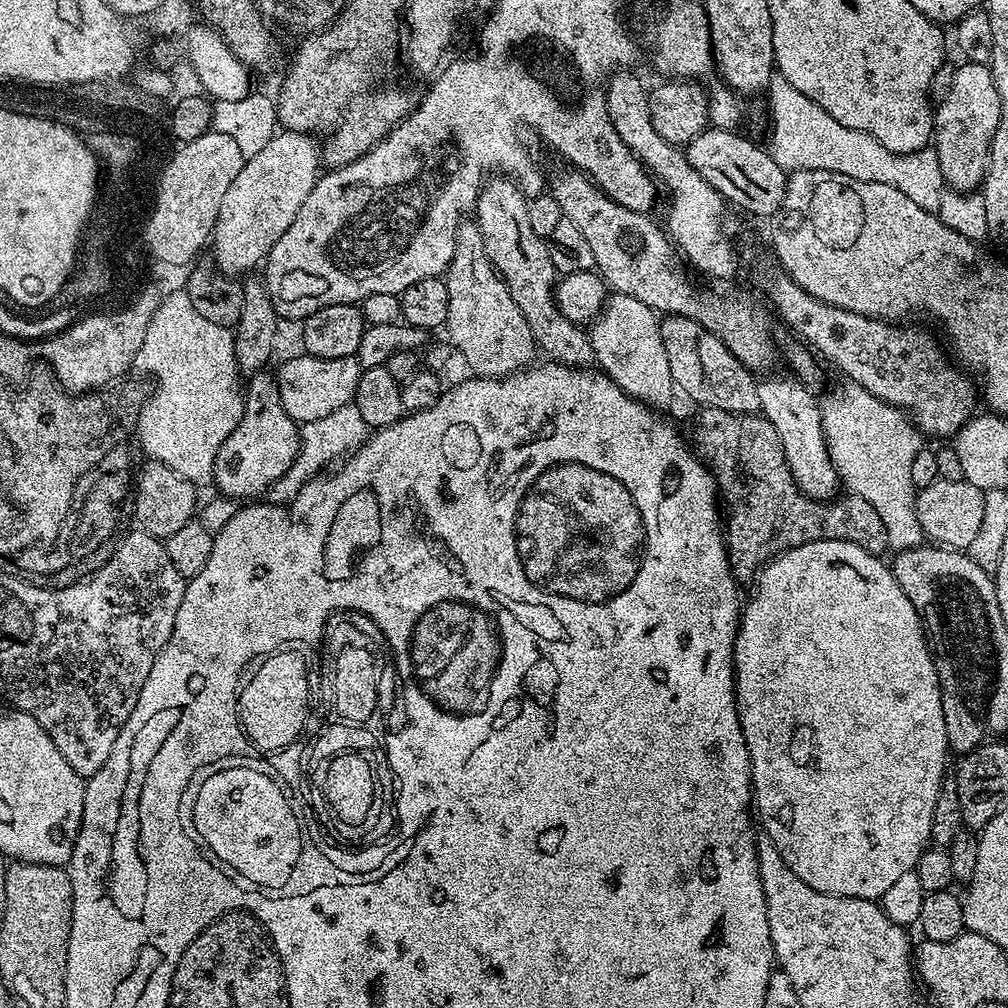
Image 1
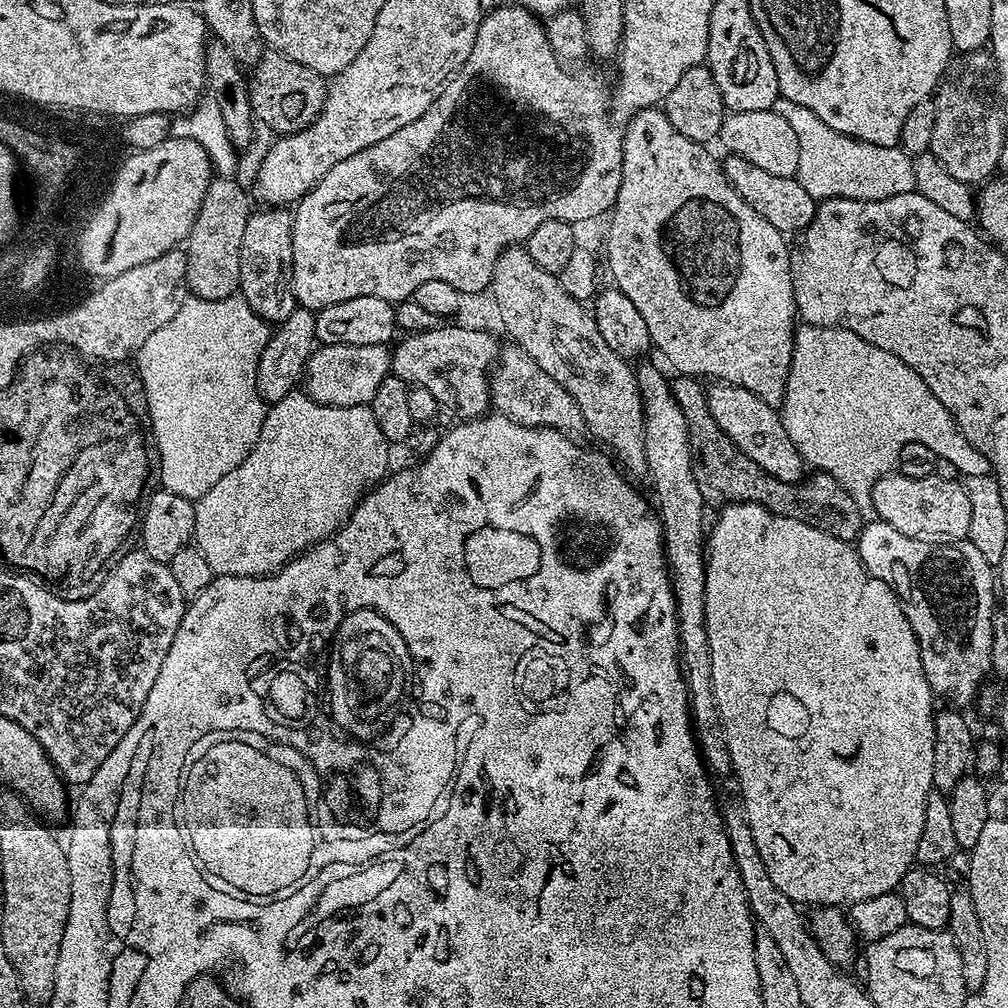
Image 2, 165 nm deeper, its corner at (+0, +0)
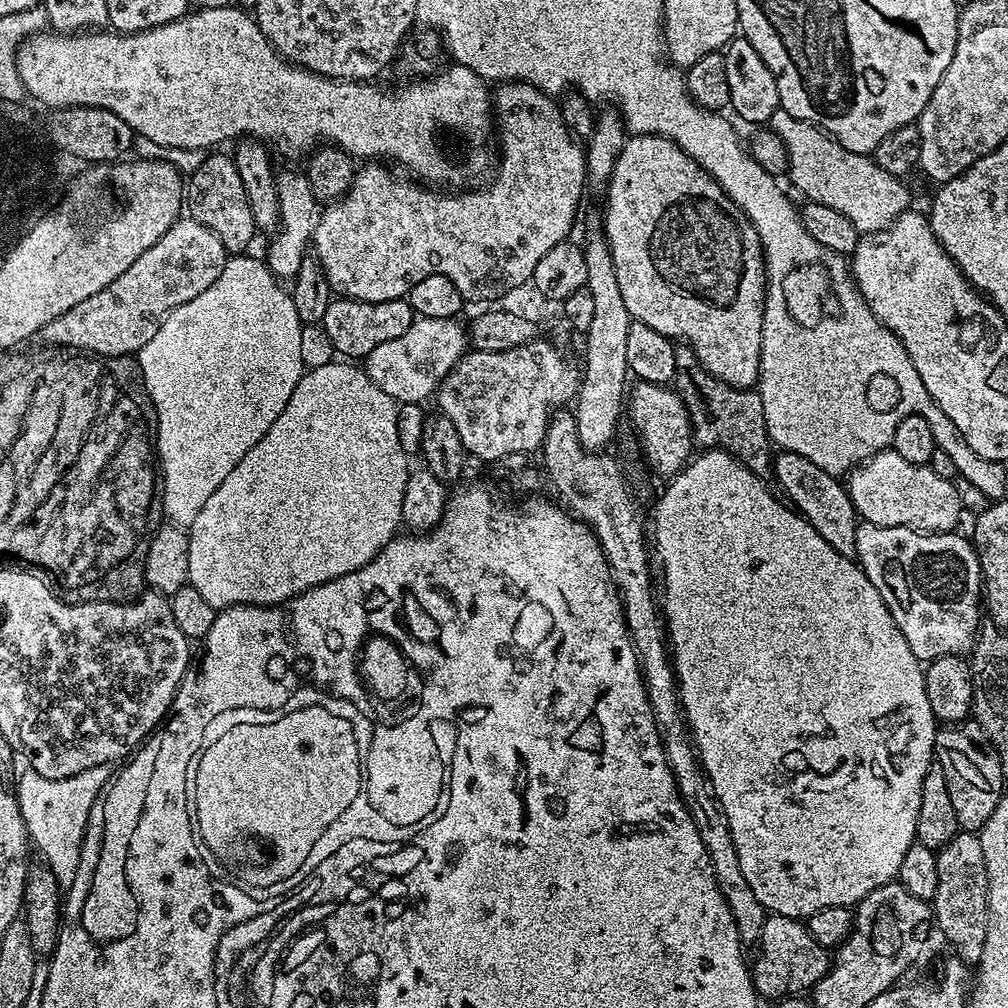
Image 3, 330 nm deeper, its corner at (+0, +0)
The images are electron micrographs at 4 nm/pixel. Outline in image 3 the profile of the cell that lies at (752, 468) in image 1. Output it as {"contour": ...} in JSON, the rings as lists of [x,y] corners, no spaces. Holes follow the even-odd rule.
{"contour":[[[687,342],[674,347],[676,379],[674,390],[682,398],[692,423],[692,438],[705,449],[722,448],[740,460],[755,476],[763,477],[770,468],[770,441],[764,426],[762,398],[759,391],[751,388],[735,388],[710,374],[698,362]]]}

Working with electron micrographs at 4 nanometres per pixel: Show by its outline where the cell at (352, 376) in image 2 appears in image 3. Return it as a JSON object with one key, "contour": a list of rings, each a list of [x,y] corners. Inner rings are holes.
{"contour":[[[425,316],[413,319],[406,334],[390,342],[382,342],[382,346],[370,350],[362,367],[374,386],[386,390],[386,394],[390,394],[397,405],[423,405],[424,400],[431,401],[435,397],[441,382],[448,377],[450,370],[454,370],[465,352],[469,351],[468,333],[465,325],[460,323],[459,319],[443,320]]]}

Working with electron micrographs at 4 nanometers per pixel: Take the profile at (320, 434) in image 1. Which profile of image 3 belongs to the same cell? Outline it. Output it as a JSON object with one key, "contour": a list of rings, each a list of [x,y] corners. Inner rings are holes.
{"contour":[[[340,362],[344,364],[328,364],[325,368],[309,367],[305,371],[304,376],[298,382],[298,386],[294,386],[294,394],[290,394],[290,402],[286,402],[286,410],[282,410],[282,414],[278,414],[278,418],[274,418],[274,426],[270,426],[270,430],[266,430],[266,434],[262,434],[262,438],[258,442],[258,446],[251,448],[246,454],[246,458],[242,458],[242,462],[238,462],[238,466],[234,466],[234,470],[230,470],[230,475],[222,481],[222,486],[218,486],[218,490],[214,490],[214,494],[210,494],[210,499],[206,501],[206,506],[202,506],[198,518],[194,518],[194,522],[187,529],[188,533],[188,549],[190,550],[190,570],[188,571],[188,584],[198,590],[198,594],[202,594],[202,598],[206,598],[206,602],[210,602],[210,606],[216,609],[232,608],[235,604],[259,604],[261,606],[271,606],[273,604],[283,604],[289,600],[295,600],[296,595],[300,592],[310,590],[319,584],[330,582],[334,578],[342,578],[346,574],[350,574],[354,570],[358,570],[362,566],[366,566],[366,562],[370,562],[375,556],[392,541],[392,537],[397,535],[402,528],[402,494],[406,494],[406,482],[410,475],[410,467],[408,468],[409,453],[402,450],[402,442],[398,442],[398,405],[394,398],[390,398],[390,394],[386,394],[386,390],[382,390],[378,386],[374,386],[374,382],[364,371],[363,367],[354,365],[352,362]]]}

